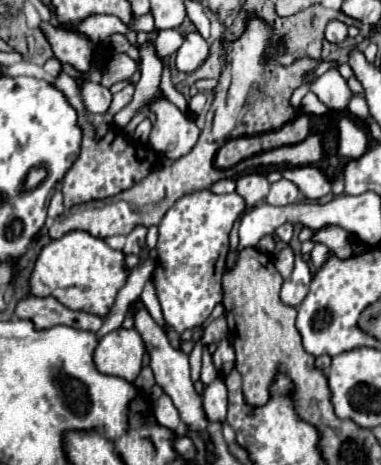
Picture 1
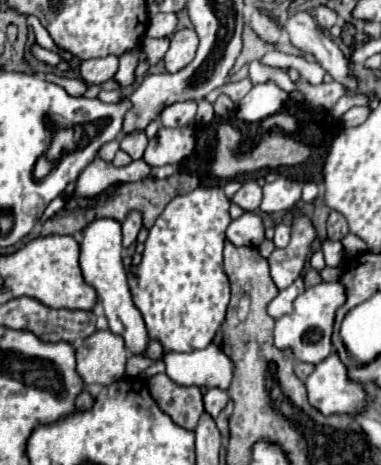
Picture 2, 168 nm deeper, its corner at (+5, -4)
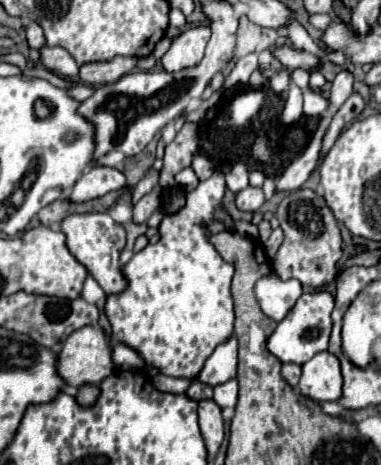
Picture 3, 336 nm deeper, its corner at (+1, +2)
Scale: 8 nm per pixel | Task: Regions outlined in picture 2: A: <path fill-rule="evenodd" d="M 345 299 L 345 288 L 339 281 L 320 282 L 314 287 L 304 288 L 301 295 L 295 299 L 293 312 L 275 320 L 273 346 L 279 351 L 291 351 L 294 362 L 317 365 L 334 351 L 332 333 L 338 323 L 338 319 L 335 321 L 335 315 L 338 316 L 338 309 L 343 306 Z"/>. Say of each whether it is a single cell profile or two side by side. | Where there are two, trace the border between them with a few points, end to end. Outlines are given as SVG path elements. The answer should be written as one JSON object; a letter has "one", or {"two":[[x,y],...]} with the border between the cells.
{"A":"one"}

